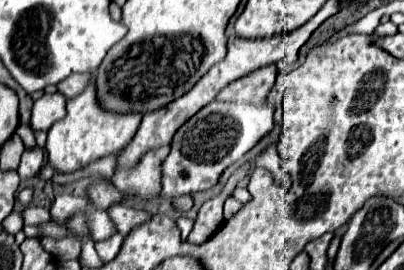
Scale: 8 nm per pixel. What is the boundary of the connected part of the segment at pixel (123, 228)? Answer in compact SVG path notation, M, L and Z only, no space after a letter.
M114 204L108 208L108 216L110 220L114 222L116 230L120 234L128 234L134 226L142 224L148 220L148 212L144 210L134 210L134 208L128 208L124 204Z

